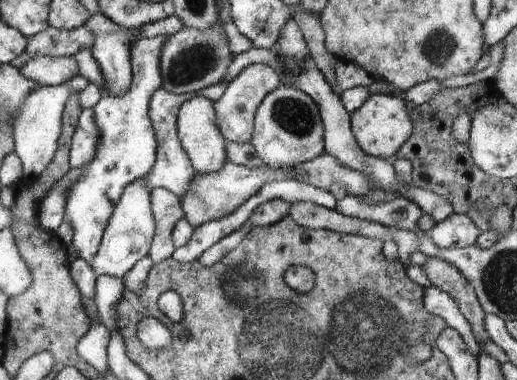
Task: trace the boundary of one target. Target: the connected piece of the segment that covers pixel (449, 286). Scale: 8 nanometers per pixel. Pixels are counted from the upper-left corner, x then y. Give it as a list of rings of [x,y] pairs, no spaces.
[[[428,257],[424,261],[424,265],[420,265],[420,269],[424,271],[424,275],[426,275],[432,286],[444,291],[446,295],[450,295],[454,299],[460,313],[462,313],[462,317],[468,320],[475,342],[488,341],[483,325],[485,313],[478,303],[472,287],[462,277],[462,274],[451,265],[448,265],[446,261],[434,259],[434,257]]]

